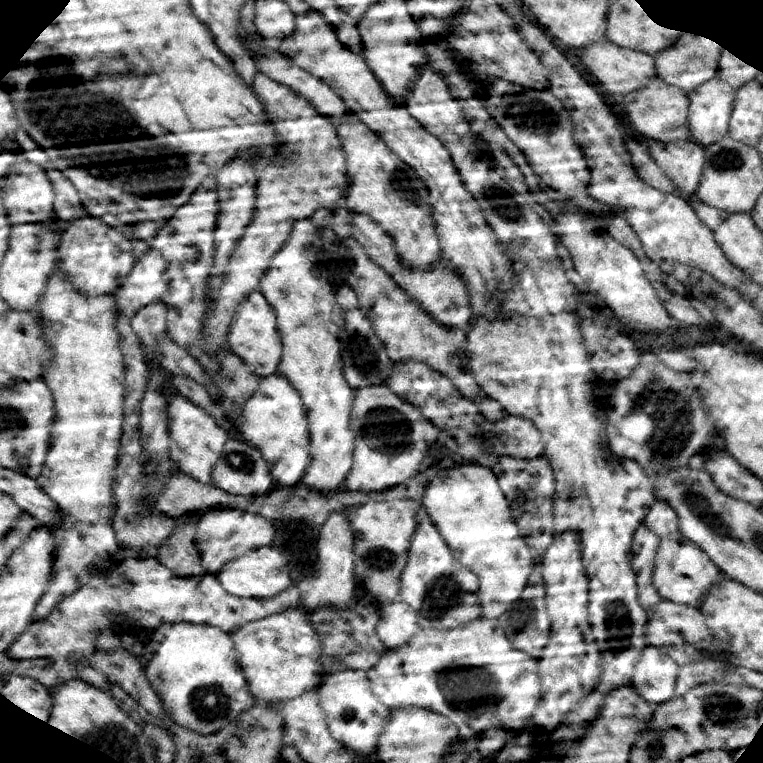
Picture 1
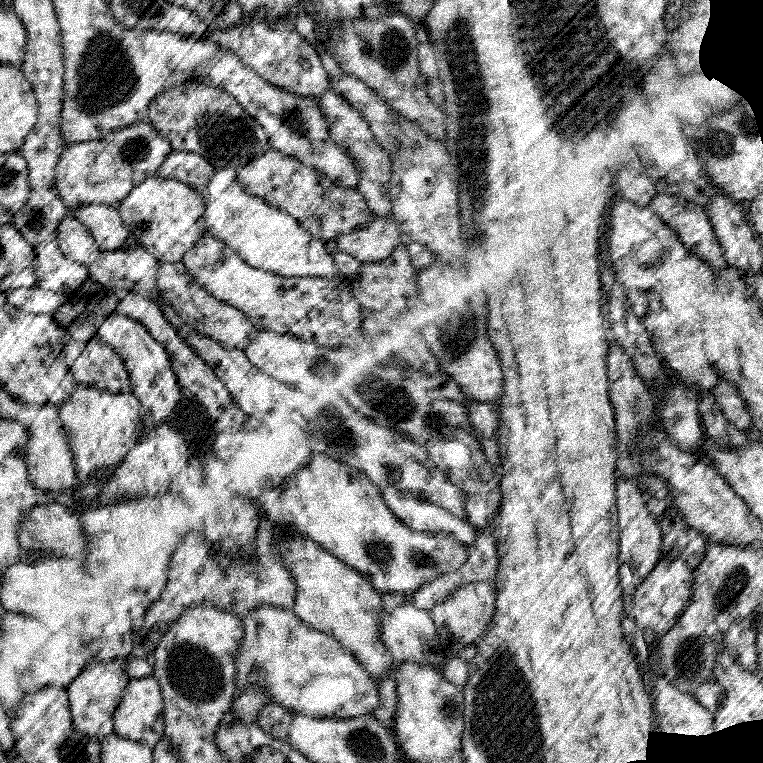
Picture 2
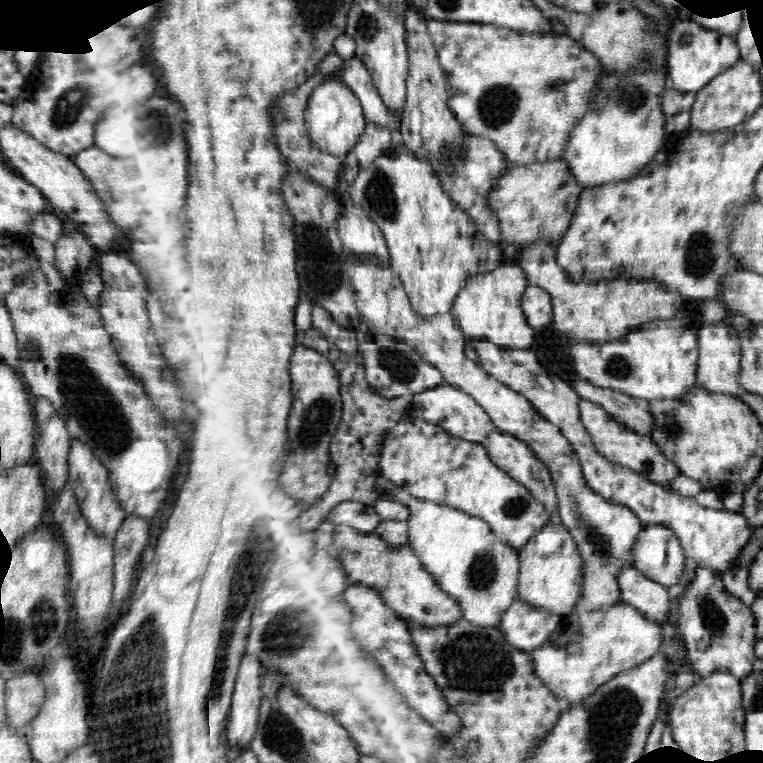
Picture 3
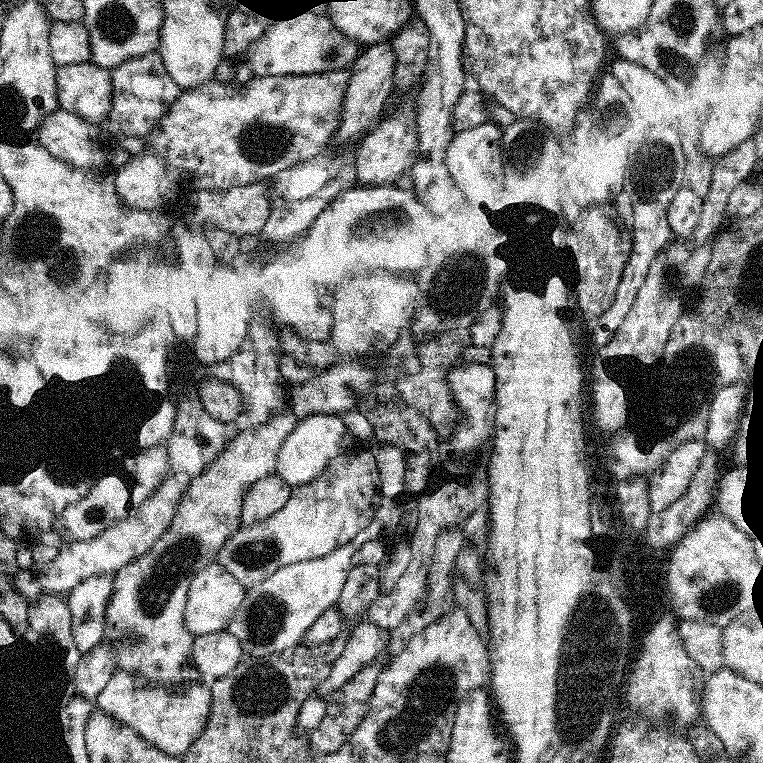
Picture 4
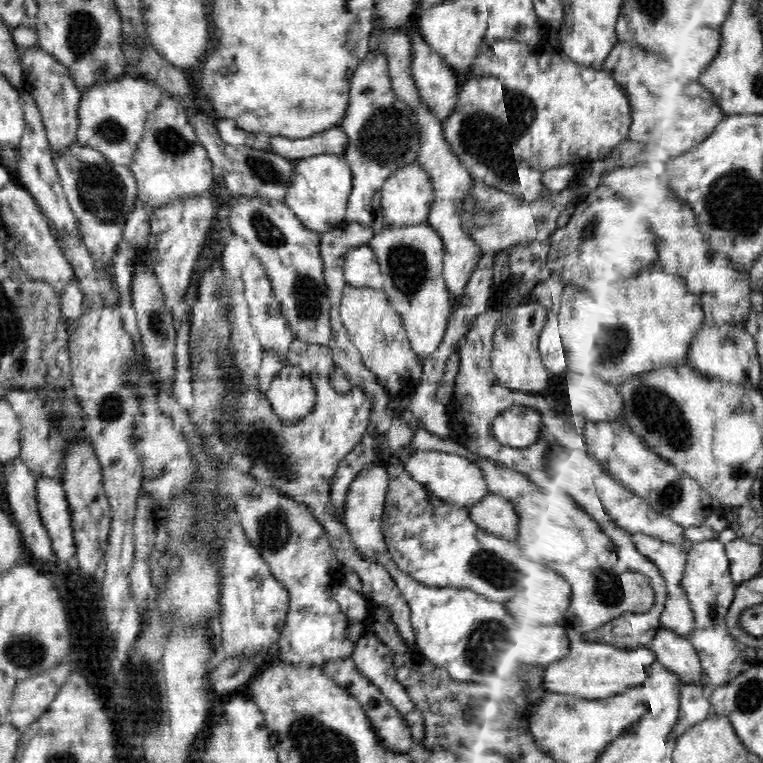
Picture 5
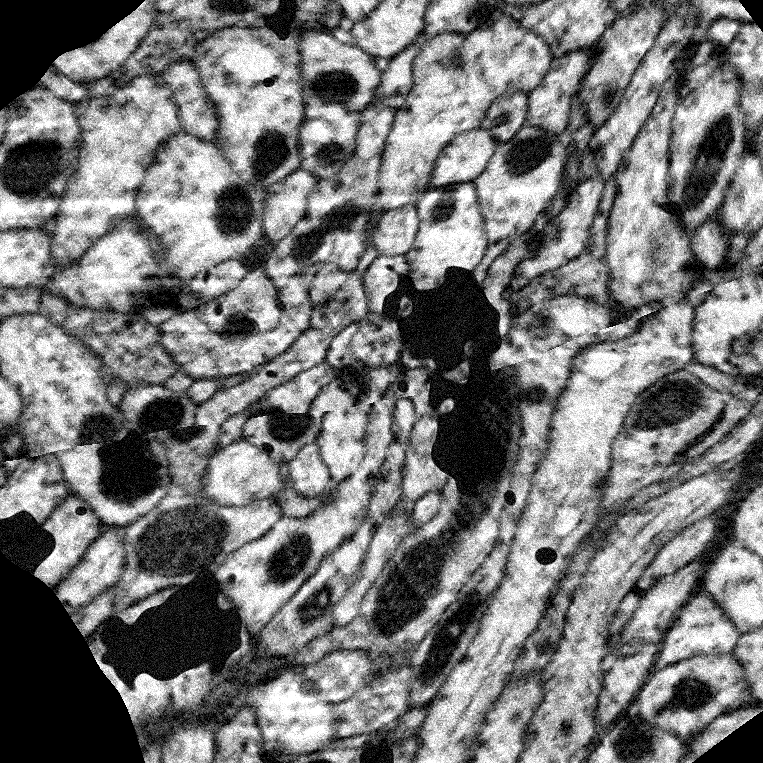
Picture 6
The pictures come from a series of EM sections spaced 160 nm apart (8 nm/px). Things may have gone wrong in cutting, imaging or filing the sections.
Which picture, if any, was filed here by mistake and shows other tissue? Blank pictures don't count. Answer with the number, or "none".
none

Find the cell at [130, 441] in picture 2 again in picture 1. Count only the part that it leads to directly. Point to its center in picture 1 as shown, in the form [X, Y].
[279, 655]

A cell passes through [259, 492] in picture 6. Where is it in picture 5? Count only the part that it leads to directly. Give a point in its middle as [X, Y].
[407, 197]

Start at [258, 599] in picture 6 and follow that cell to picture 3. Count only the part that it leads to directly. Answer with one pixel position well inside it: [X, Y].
[335, 118]

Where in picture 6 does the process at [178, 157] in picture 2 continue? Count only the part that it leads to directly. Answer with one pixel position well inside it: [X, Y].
[506, 112]

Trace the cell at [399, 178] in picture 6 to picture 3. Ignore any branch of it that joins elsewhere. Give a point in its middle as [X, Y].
[607, 533]

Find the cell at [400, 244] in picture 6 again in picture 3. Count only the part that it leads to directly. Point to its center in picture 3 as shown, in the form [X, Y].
[508, 452]

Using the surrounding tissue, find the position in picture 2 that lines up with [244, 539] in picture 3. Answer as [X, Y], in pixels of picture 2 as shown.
[495, 218]

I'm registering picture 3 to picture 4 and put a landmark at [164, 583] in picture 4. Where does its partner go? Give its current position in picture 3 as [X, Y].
[592, 539]

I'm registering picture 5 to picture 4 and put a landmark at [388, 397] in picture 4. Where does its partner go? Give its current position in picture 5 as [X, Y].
[368, 422]

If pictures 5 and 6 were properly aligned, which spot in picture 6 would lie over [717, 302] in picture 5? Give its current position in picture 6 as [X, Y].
[135, 120]

